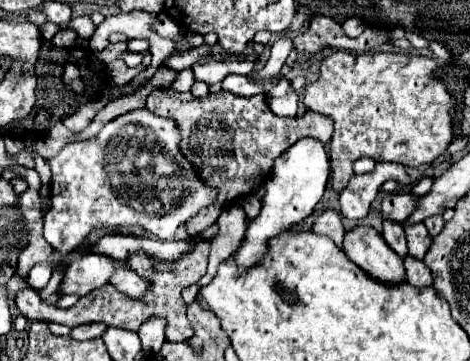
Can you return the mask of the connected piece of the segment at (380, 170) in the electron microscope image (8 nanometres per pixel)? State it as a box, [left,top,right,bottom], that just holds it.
[339,162,411,220]

